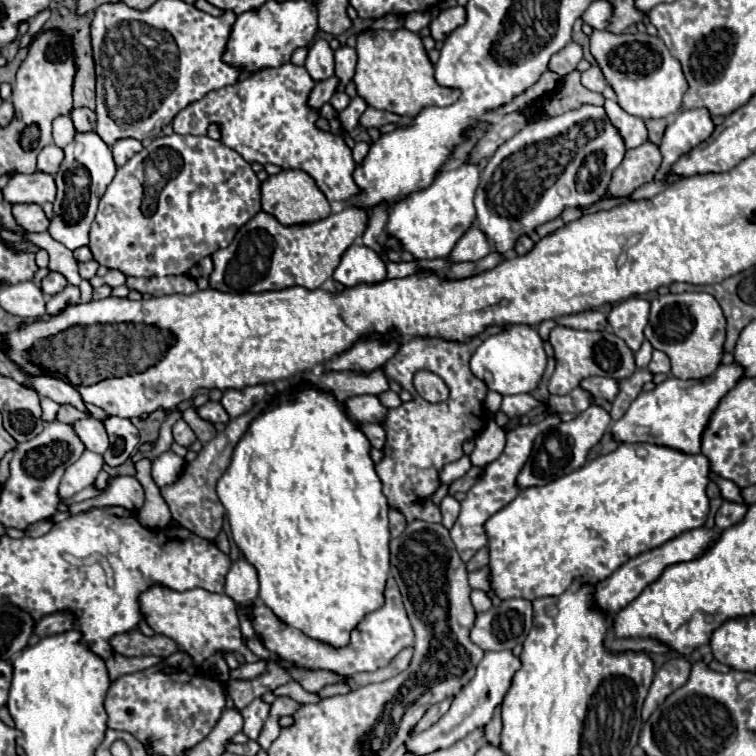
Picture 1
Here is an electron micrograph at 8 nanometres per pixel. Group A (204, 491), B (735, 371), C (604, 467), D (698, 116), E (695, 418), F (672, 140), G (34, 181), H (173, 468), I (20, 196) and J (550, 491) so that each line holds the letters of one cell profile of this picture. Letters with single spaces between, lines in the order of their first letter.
A
B E
C J
D F
G I
H

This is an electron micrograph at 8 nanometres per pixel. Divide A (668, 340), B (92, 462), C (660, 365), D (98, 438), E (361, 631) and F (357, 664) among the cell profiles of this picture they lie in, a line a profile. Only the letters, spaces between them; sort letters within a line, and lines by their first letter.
A
B
C
D
E F

